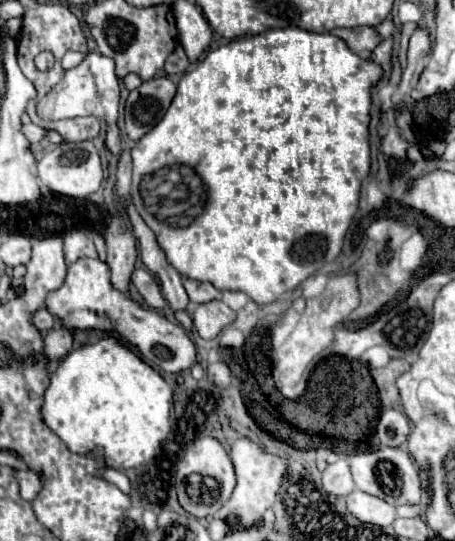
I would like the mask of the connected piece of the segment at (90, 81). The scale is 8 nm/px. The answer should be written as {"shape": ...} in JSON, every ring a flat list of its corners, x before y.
{"shape":[[87,52,85,58,71,70,65,72,63,80,37,104,37,114,45,120,61,120,75,116,97,116,107,124,105,148,113,154,113,158,121,158,123,146,119,138,117,126,117,106,119,106,119,80,115,76,115,62,97,52]]}

